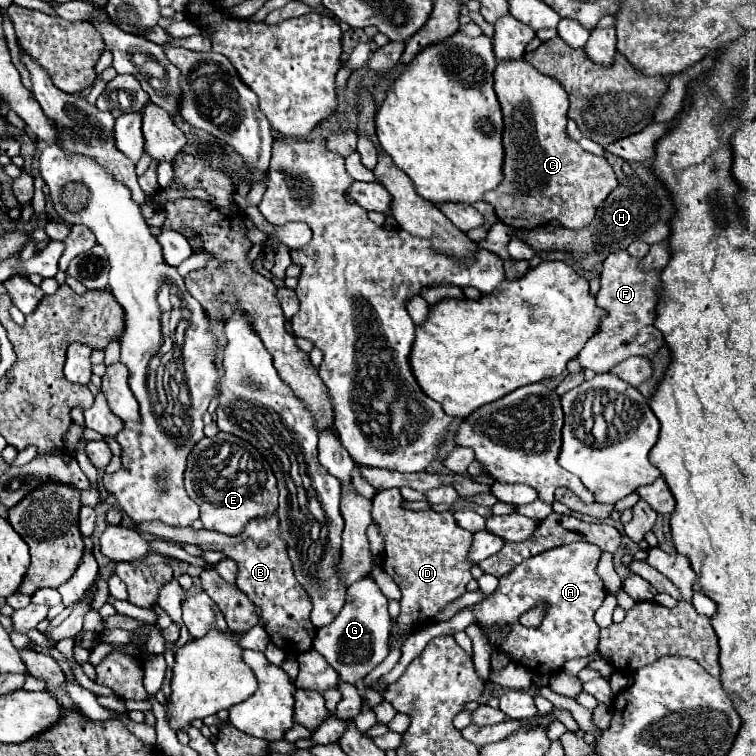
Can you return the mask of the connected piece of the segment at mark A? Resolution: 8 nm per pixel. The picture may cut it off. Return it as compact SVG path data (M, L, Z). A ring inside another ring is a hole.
M576 542L576 544L566 544L566 546L558 546L554 550L546 550L544 554L536 554L528 560L524 560L522 564L518 564L510 574L500 578L498 588L482 602L478 602L474 606L474 622L478 626L484 628L508 628L506 638L500 644L500 650L514 662L524 664L526 668L530 668L536 674L556 674L562 664L566 660L578 658L578 656L588 656L590 652L596 650L598 646L598 634L600 634L600 626L594 620L594 612L602 606L606 590L602 580L596 574L596 564L600 558L602 550L598 546L586 544L586 542ZM538 602L548 602L548 612L542 620L542 624L538 628L526 628L520 624L520 616L536 606Z

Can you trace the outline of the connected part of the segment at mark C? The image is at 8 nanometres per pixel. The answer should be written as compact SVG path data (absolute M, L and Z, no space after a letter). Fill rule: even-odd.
M524 58L514 62L498 62L494 70L494 90L504 112L504 180L502 184L484 194L498 218L514 230L532 230L552 220L558 220L570 230L580 230L592 222L598 206L606 200L612 188L618 186L618 178L604 156L586 152L576 140L566 134L568 122L568 94L564 94L560 82L538 74L538 70Z

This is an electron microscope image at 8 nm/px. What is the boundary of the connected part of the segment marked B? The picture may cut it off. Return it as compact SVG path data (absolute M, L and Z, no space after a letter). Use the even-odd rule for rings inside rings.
M270 514L268 518L256 518L256 522L248 522L248 526L244 526L242 534L238 536L226 536L208 530L196 532L194 528L172 528L158 520L142 522L138 524L138 530L150 532L156 538L166 538L172 542L196 544L202 550L222 552L226 558L232 558L238 564L236 586L260 608L260 618L270 640L286 654L300 654L312 648L312 640L316 634L316 628L310 622L312 600L308 598L308 592L300 586L300 582L296 582L294 578L292 560L288 558L288 550L284 546L284 540L280 538L280 520L276 518L276 514Z

